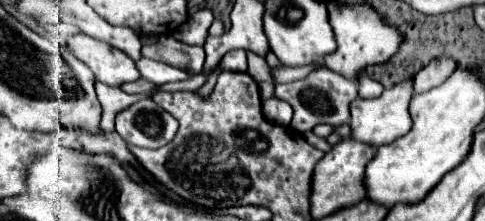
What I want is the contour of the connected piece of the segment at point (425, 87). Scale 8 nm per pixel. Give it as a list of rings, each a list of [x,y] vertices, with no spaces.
[[[442,55],[442,57],[434,59],[422,71],[416,73],[414,91],[416,93],[424,93],[424,91],[430,91],[432,87],[438,87],[454,69],[456,69],[456,63],[452,61],[452,57]]]

